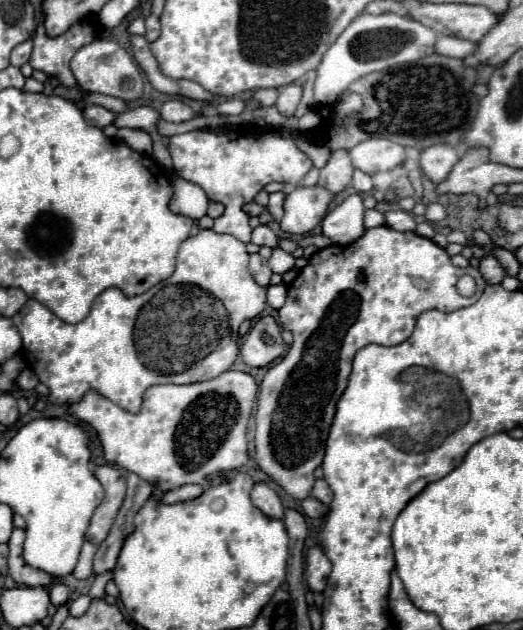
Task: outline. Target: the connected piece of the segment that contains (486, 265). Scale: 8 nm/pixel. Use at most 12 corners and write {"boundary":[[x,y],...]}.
{"boundary":[[491,255],[483,257],[479,269],[487,285],[505,277],[503,267]]}

